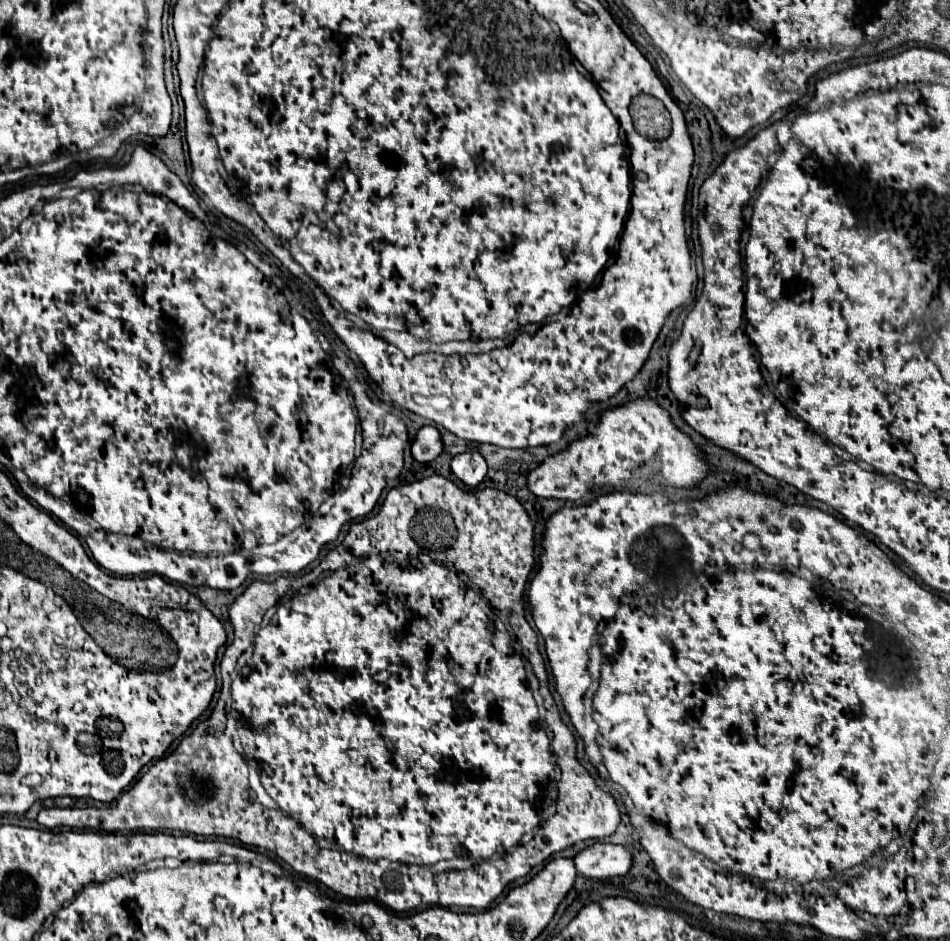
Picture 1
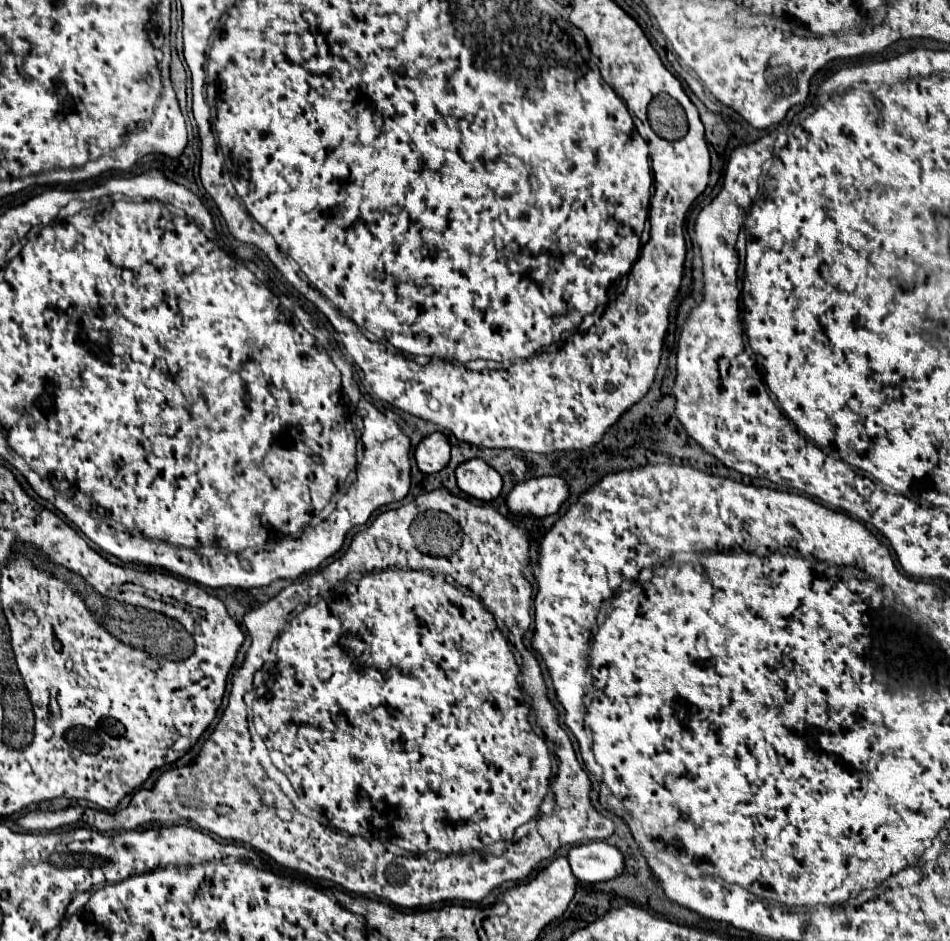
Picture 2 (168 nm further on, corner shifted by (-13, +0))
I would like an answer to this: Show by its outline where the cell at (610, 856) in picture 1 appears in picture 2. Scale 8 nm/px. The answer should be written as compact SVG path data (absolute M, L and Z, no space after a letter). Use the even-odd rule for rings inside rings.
M607 842L571 846L567 854L573 876L581 882L611 880L623 872L623 854Z

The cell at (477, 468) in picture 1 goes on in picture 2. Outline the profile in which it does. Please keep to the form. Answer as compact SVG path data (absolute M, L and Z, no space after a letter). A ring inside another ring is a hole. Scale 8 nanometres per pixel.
M481 458L467 460L455 470L457 488L469 498L491 502L501 494L501 476Z

